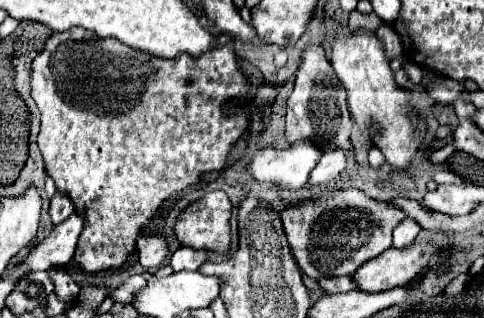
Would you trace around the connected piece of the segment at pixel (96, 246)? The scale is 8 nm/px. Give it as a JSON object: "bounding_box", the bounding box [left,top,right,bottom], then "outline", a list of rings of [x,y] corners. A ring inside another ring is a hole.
{"bounding_box":[31,27,251,273],"outline":[[[73,27],[65,33],[53,33],[47,39],[45,49],[31,63],[31,97],[41,111],[41,133],[39,133],[37,143],[39,143],[39,151],[43,153],[45,171],[55,181],[57,191],[67,195],[75,203],[75,209],[83,209],[83,217],[87,217],[87,225],[83,225],[83,233],[79,237],[77,251],[75,251],[75,263],[83,271],[99,273],[99,271],[123,267],[127,263],[129,255],[135,253],[135,249],[137,249],[137,239],[141,235],[141,229],[157,215],[157,211],[165,199],[169,199],[171,195],[197,183],[203,173],[221,171],[225,167],[229,151],[233,149],[233,145],[237,143],[237,139],[245,133],[245,129],[249,125],[247,111],[243,109],[243,101],[247,101],[249,87],[251,85],[245,79],[245,75],[237,63],[235,39],[231,39],[227,45],[215,45],[215,49],[209,49],[207,53],[203,53],[203,57],[191,57],[189,53],[185,53],[185,55],[179,55],[179,57],[167,61],[167,59],[159,59],[159,57],[149,57],[149,53],[145,53],[145,67],[143,67],[143,53],[131,49],[129,45],[123,45],[117,39],[101,39],[99,35],[85,31],[81,27]]]}

